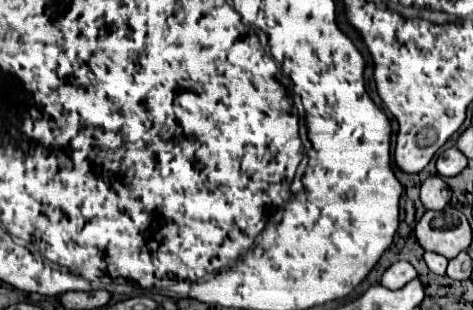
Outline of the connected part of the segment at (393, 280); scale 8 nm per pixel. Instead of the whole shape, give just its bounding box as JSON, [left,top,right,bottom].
[381,261,417,289]

